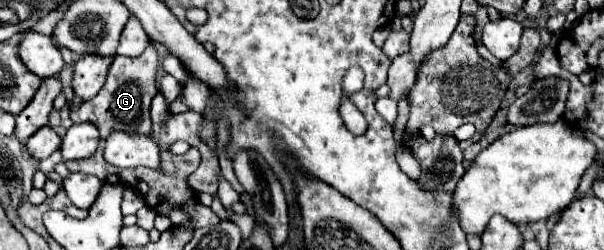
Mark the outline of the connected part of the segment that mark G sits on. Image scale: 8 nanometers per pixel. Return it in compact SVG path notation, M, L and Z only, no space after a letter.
M147 46L139 58L117 56L109 68L105 86L99 90L99 94L93 100L79 104L79 110L71 112L71 120L97 124L101 138L107 138L107 134L111 134L113 130L147 132L151 128L151 120L149 120L151 98L157 94L157 86L155 86L157 68L159 68L159 54L155 46Z

